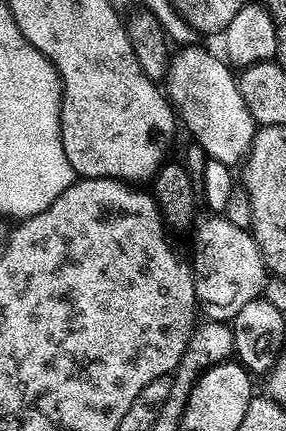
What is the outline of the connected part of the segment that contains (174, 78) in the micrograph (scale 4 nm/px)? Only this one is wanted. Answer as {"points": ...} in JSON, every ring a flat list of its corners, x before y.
{"points":[[190,50,171,54,168,76,162,82,166,96,179,124,192,132,191,140,201,145,208,159,239,166,248,156,258,126,250,115,250,107,246,107,246,99,242,99,237,74,219,56]]}

